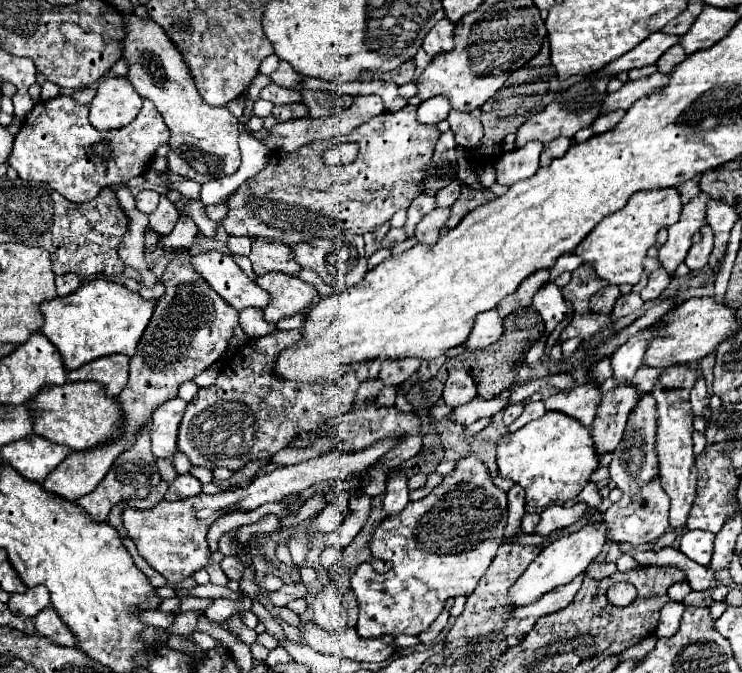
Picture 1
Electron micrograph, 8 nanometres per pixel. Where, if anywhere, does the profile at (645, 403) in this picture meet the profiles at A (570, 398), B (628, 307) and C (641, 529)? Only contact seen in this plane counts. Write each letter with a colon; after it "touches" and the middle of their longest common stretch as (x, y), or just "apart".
A: apart
B: apart
C: touches (641, 488)

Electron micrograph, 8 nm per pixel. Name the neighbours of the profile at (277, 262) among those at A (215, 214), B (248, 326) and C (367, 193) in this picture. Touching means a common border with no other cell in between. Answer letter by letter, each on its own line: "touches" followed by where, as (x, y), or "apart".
A: apart
B: apart
C: touches (272, 241)

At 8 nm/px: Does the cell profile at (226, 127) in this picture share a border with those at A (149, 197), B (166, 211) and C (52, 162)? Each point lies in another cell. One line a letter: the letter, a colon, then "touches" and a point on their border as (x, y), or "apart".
A: apart
B: apart
C: touches (161, 116)

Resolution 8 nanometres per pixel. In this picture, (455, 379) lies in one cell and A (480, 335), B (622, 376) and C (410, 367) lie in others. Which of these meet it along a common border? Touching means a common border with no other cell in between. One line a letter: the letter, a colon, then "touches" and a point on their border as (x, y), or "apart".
A: apart
B: apart
C: apart

